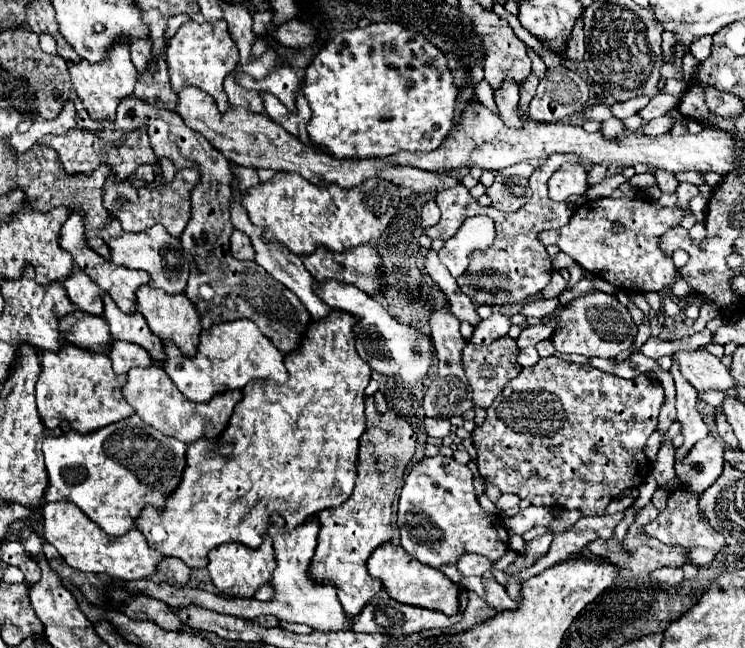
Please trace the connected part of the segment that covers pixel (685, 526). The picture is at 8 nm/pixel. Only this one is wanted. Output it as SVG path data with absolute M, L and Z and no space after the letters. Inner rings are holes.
M676 490L668 496L668 504L666 504L666 510L658 514L658 518L654 522L650 522L644 532L648 532L650 536L658 538L660 542L664 544L680 544L684 548L690 548L690 546L704 546L704 548L712 548L712 550L720 550L722 546L726 546L724 542L724 536L714 530L702 516L700 516L700 508L698 508L698 498L696 494L690 494L686 490Z

